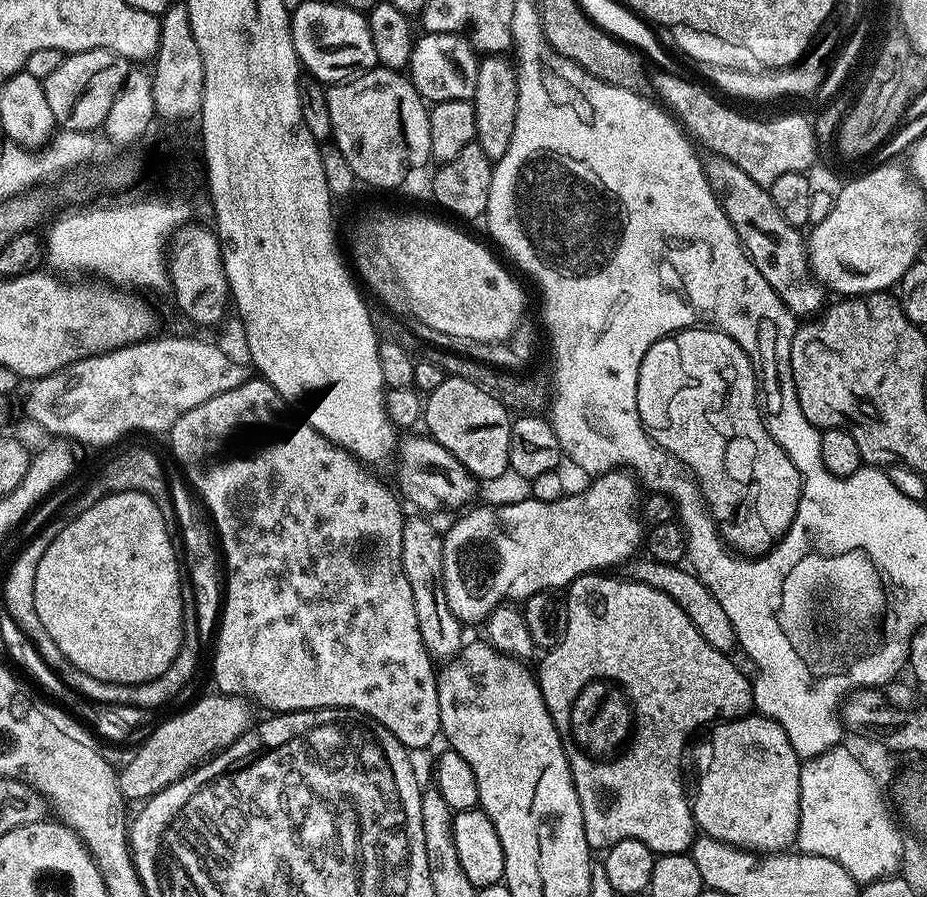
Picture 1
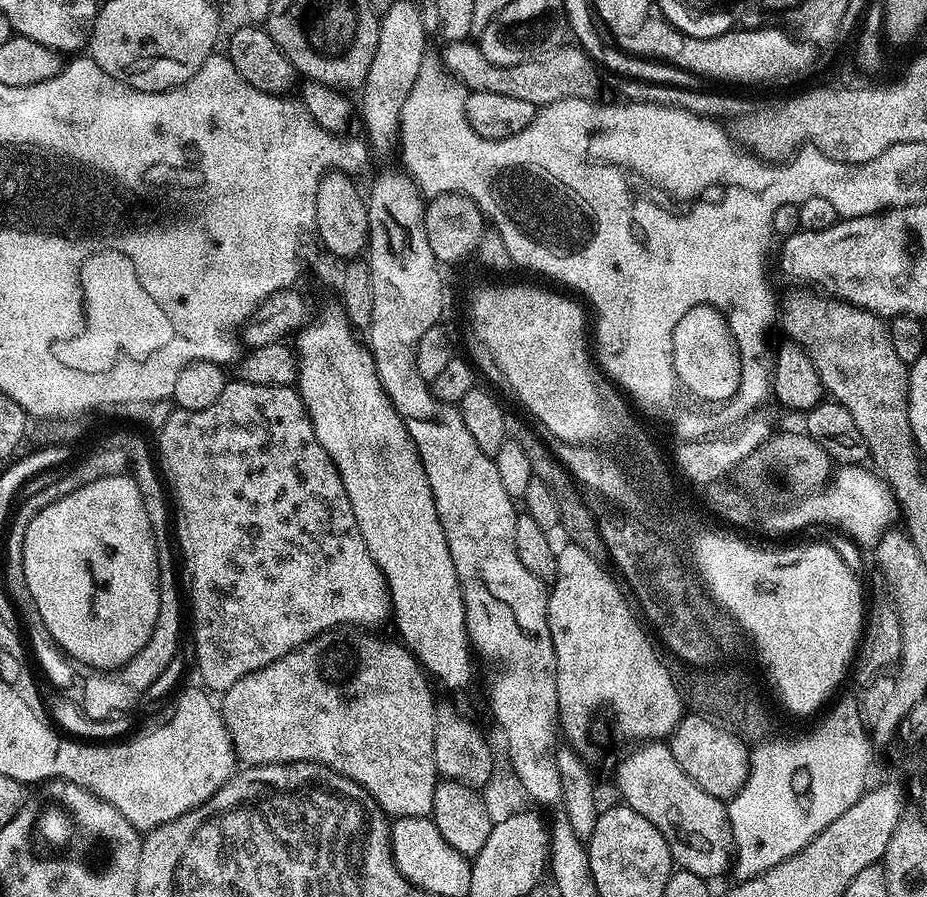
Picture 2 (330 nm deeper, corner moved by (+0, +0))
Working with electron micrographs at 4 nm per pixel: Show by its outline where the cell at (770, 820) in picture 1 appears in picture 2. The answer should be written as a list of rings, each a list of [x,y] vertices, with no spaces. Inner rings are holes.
[[[688,714],[681,719],[670,737],[674,762],[686,770],[686,774],[706,794],[722,801],[730,801],[742,790],[748,780],[750,748],[735,731],[721,726],[705,715]]]

